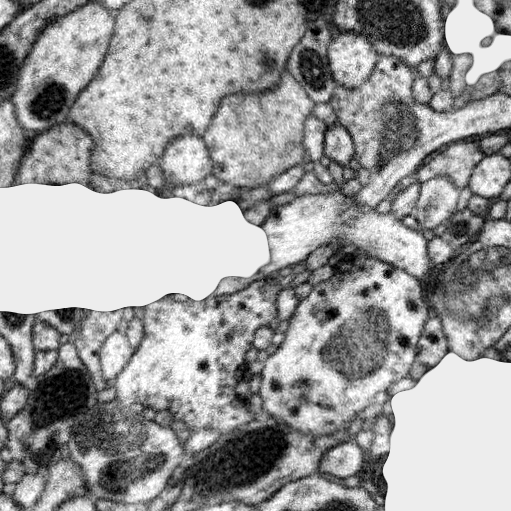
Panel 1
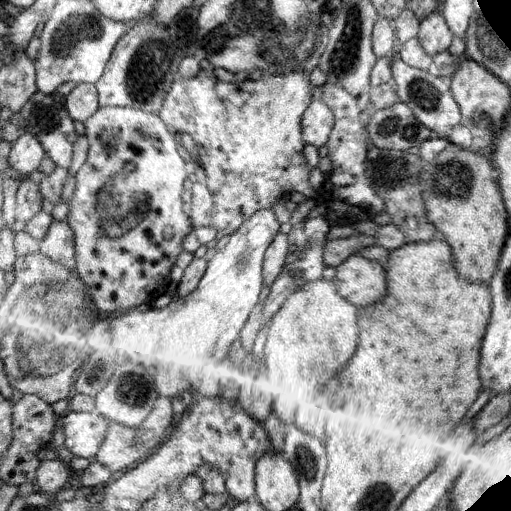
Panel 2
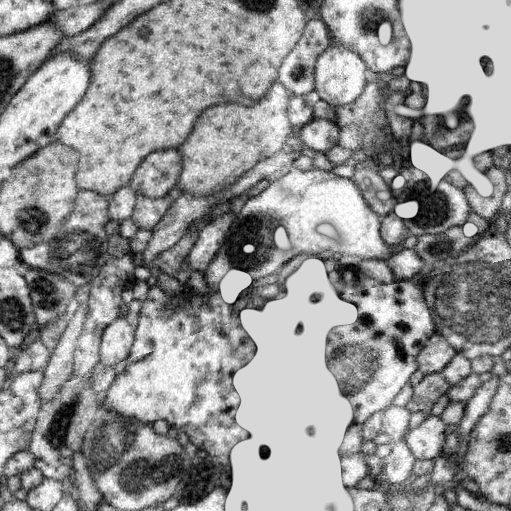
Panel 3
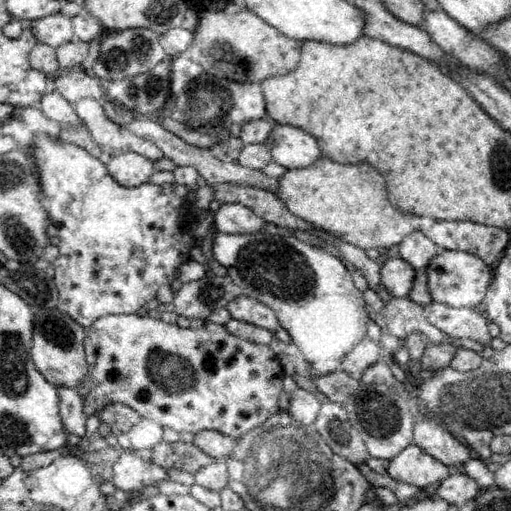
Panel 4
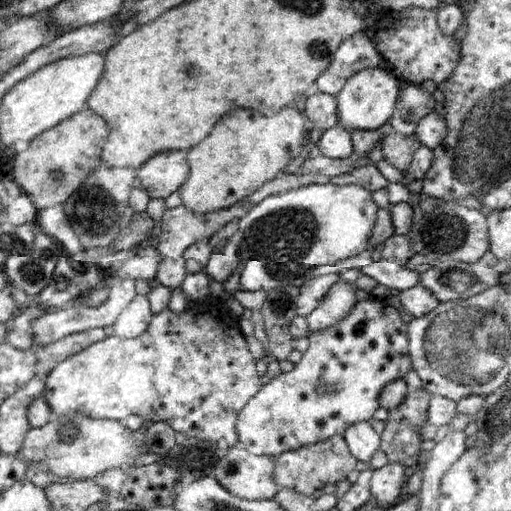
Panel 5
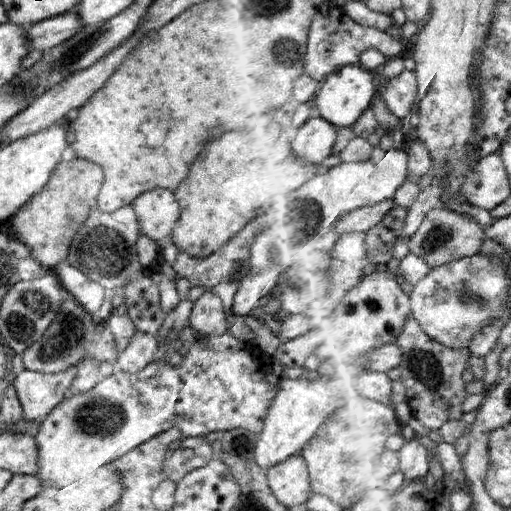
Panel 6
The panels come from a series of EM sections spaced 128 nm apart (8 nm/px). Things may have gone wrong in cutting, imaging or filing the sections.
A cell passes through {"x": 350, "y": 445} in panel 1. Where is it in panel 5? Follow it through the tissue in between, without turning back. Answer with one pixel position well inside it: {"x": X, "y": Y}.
{"x": 297, "y": 504}

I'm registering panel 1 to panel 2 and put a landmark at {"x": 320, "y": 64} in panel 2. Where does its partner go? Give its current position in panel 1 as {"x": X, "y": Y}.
{"x": 91, "y": 404}

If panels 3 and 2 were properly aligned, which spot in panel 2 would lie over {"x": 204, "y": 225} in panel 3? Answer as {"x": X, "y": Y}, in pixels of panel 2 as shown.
{"x": 286, "y": 253}

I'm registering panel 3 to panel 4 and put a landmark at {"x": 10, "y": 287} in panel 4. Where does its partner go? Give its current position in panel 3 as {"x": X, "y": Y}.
{"x": 199, "y": 497}

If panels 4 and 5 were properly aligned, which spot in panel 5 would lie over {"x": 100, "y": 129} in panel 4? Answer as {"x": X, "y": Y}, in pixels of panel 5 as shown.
{"x": 80, "y": 323}

